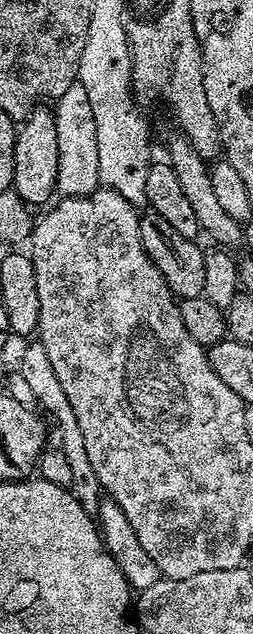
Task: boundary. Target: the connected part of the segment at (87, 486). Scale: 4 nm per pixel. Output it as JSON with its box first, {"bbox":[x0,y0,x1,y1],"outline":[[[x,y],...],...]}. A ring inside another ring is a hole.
{"bbox":[18,341,102,516],"outline":[[[32,341],[24,351],[18,367],[18,374],[24,377],[35,394],[37,404],[52,415],[56,421],[60,443],[59,450],[64,453],[64,457],[68,460],[68,465],[72,468],[72,483],[70,486],[71,494],[76,497],[81,508],[86,513],[92,516],[97,516],[100,502],[102,500],[102,490],[99,485],[99,478],[96,477],[95,469],[92,468],[92,461],[88,458],[88,451],[85,448],[84,437],[81,435],[80,425],[77,424],[76,413],[72,410],[72,405],[68,402],[68,397],[65,396],[64,389],[61,388],[60,381],[57,380],[56,373],[53,372],[52,363],[48,360],[48,353],[40,341]]]}

